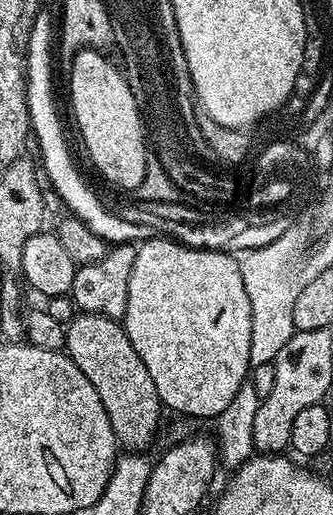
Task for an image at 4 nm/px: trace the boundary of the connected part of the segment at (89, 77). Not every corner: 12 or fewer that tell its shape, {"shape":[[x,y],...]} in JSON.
{"shape":[[101,50],[68,64],[70,107],[95,169],[133,189],[147,130]]}

